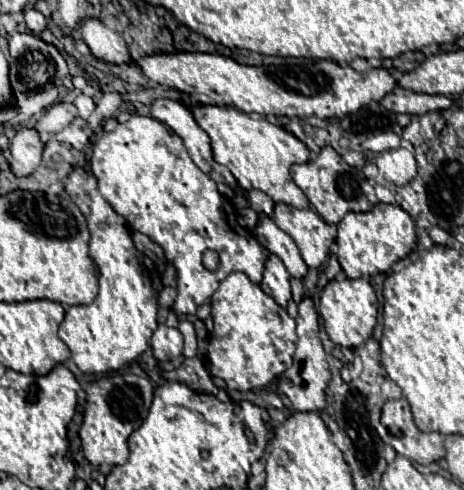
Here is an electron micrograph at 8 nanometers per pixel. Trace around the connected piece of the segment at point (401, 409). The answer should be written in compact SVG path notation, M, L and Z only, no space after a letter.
M396 399L396 401L386 401L382 407L382 425L388 427L388 431L398 437L400 442L391 442L391 446L395 449L397 454L408 457L420 465L430 465L434 461L440 461L444 457L444 437L440 433L424 433L414 425L412 413L410 413L410 405L408 401Z

